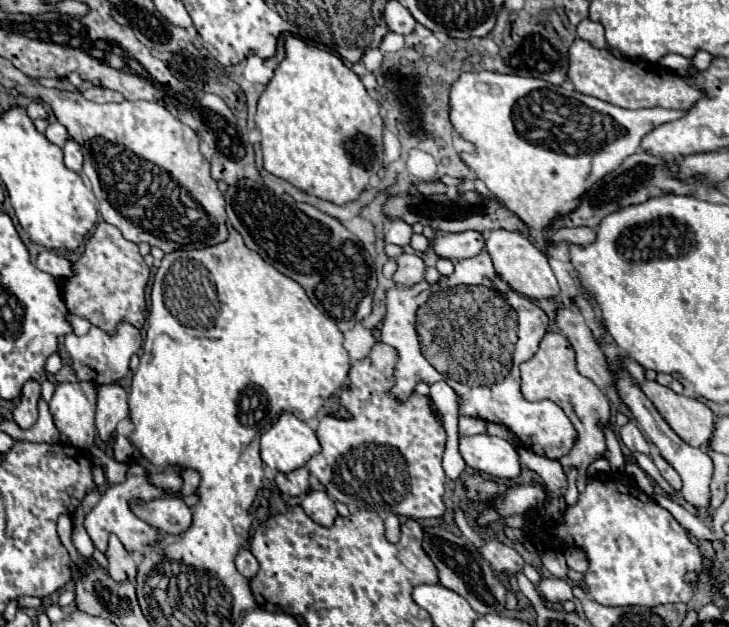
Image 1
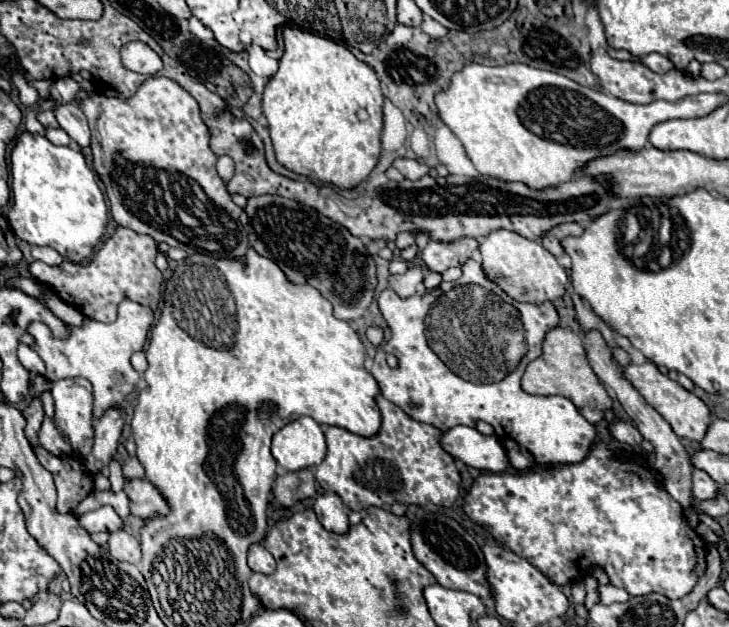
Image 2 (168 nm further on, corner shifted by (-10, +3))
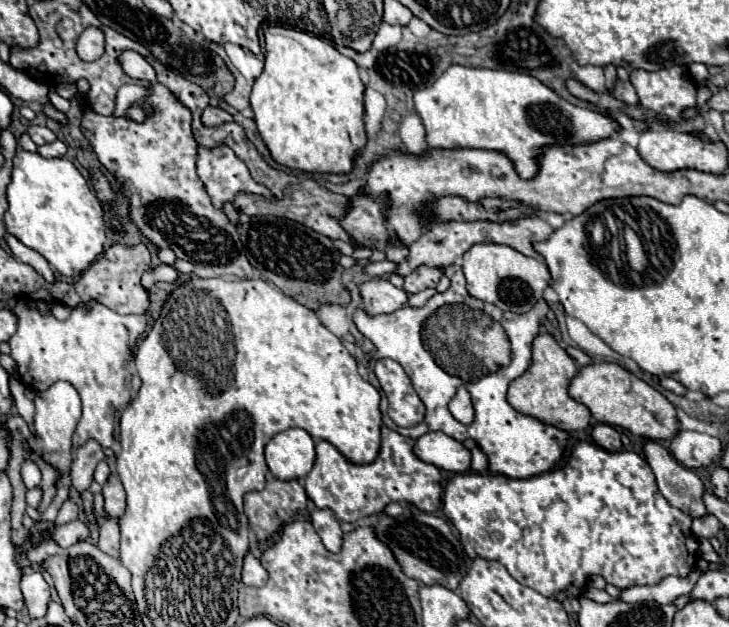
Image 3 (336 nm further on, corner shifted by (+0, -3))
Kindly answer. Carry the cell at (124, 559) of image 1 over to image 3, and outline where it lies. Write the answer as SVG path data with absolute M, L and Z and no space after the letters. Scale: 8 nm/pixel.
M109 518L103 526L101 526L101 536L99 536L99 550L103 550L105 554L113 556L113 558L119 558L119 552L117 552L117 544L119 544L119 524Z

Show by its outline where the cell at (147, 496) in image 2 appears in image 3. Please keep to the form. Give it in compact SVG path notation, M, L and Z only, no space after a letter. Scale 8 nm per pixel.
M111 474L107 484L103 486L103 496L105 496L105 512L111 518L121 518L125 514L125 490L117 474Z

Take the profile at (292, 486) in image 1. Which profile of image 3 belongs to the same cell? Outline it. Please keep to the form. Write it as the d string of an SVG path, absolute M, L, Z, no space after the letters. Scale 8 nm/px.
M271 478L261 492L245 496L245 514L255 536L265 540L287 524L295 512L303 510L305 504L307 492L299 480Z

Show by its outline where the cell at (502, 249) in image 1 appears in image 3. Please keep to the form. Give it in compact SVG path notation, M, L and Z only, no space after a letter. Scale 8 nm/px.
M473 244L473 248L463 254L463 272L469 294L495 304L503 312L529 312L543 298L543 290L551 286L551 276L543 262L505 244Z

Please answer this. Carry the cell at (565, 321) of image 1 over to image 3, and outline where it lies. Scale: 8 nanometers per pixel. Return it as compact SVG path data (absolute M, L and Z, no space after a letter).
M647 442L643 446L647 464L651 466L659 492L667 498L667 502L675 508L679 508L687 516L705 516L707 510L703 506L703 482L697 478L697 474L683 464L677 464L673 460L671 452L663 448L657 442Z

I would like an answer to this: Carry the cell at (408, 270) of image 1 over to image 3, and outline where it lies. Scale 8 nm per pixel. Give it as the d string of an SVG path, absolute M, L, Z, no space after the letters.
M373 278L361 284L361 296L369 314L391 314L407 304L409 294L403 288L393 286L385 278Z

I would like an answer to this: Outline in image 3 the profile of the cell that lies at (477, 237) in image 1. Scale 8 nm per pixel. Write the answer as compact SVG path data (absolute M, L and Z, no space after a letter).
M415 268L409 276L405 276L403 288L409 294L421 292L425 288L435 288L441 276L443 276L443 268Z

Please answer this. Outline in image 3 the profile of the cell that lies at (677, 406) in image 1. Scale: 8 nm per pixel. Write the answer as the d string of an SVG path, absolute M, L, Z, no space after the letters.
M595 362L583 366L579 374L571 380L569 394L577 402L585 404L598 422L627 428L647 440L671 440L671 436L675 436L675 432L679 430L675 406L659 390L655 390L619 364Z

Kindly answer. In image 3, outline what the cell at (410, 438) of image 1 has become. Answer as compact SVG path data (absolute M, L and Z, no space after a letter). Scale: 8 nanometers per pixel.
M387 426L381 428L379 456L371 464L353 464L327 440L319 440L317 460L305 478L307 496L317 508L329 508L341 522L357 522L363 516L381 512L387 504L415 504L423 512L435 512L441 506L441 472L437 466L419 460L413 452L415 440L405 438Z

